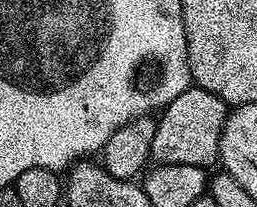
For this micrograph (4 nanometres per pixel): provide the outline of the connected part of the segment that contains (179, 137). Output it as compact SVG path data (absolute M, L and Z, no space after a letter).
M189 85L189 87L187 87L187 89L182 93L178 93L178 97L174 97L174 101L170 101L168 106L159 112L158 118L156 119L156 132L154 133L154 145L152 146L152 159L155 160L157 164L185 163L186 165L194 165L195 167L203 167L205 169L211 168L211 163L213 162L215 164L220 158L220 138L222 137L224 123L228 120L229 110L229 104L223 103L218 97L214 97L214 93L210 93L206 89L202 89L195 85Z

